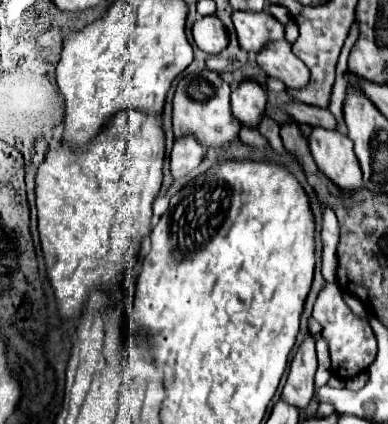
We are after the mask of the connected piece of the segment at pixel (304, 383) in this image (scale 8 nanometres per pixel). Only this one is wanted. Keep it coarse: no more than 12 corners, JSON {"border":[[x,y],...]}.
{"border":[[316,348],[296,350],[282,398],[306,408],[314,394]]}

